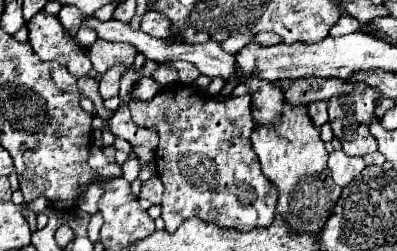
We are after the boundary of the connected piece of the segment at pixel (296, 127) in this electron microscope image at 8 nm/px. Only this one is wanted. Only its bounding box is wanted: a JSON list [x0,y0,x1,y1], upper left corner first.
[251,104,341,234]

